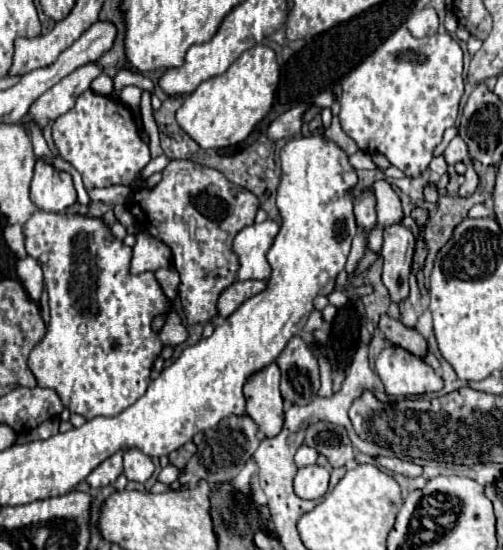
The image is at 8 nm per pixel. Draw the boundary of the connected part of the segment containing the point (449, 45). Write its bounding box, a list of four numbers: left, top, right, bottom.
[339,26,461,178]

